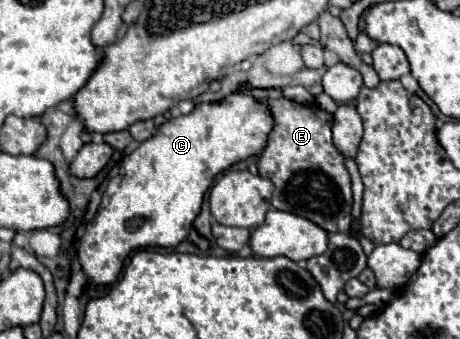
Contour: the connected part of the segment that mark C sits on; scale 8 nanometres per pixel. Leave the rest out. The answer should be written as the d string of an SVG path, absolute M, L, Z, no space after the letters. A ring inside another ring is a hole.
M241 86L239 90L227 94L221 102L201 102L193 108L193 112L171 118L157 126L157 132L149 140L141 142L139 148L123 158L121 184L117 186L117 192L101 202L101 208L97 210L95 218L81 238L77 254L87 278L99 286L113 284L129 252L141 246L171 248L183 242L189 236L191 224L201 210L203 196L213 184L215 176L249 156L261 154L265 150L265 140L269 138L271 130L273 116L269 112L269 104L259 102L247 86Z

